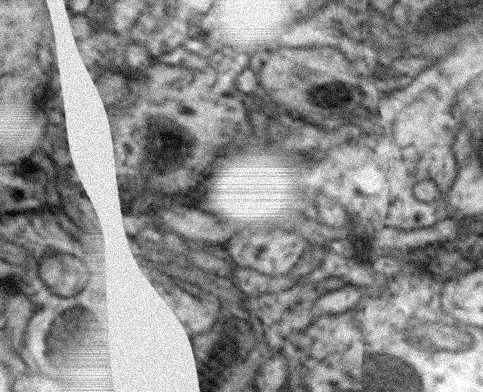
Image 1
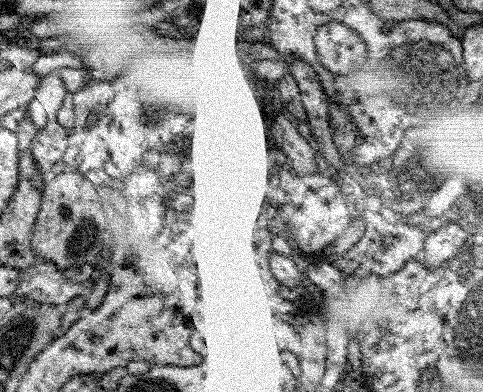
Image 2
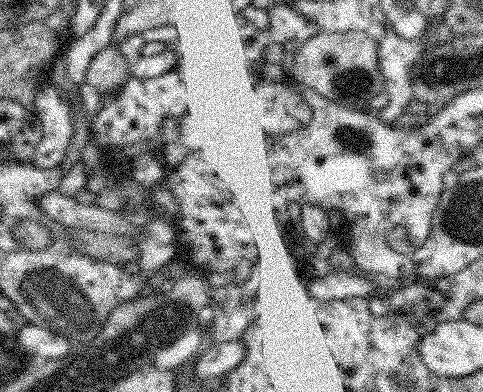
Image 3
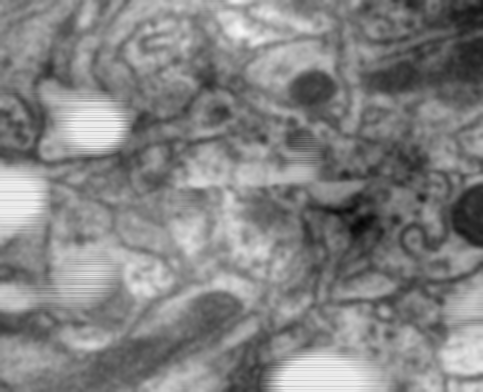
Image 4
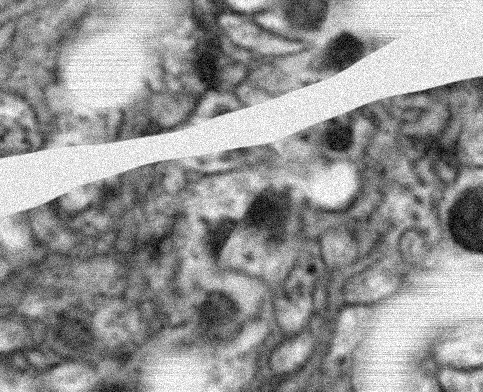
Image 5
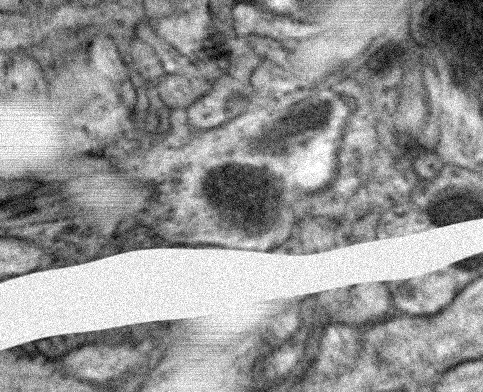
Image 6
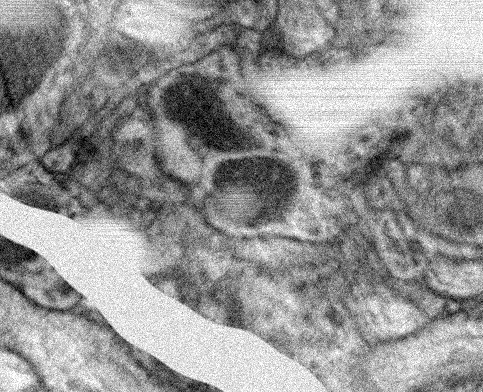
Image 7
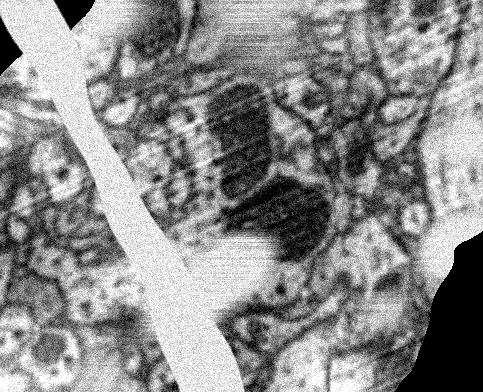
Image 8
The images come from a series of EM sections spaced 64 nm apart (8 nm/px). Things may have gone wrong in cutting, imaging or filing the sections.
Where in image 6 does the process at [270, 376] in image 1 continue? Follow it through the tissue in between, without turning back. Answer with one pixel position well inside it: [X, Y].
[281, 363]

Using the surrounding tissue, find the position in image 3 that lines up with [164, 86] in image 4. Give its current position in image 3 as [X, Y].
[156, 94]

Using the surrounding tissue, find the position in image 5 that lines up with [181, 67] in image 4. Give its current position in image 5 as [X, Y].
[185, 68]

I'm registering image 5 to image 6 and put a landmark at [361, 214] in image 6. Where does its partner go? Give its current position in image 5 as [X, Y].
[383, 231]

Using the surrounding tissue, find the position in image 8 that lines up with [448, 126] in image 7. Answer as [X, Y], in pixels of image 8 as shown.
[67, 358]

